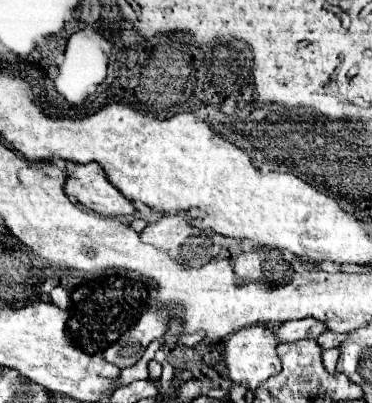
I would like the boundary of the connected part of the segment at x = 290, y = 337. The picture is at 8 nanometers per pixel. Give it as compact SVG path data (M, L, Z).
M301 319L301 321L289 321L279 327L279 343L287 341L299 341L299 339L317 339L327 327L321 321L315 319Z

